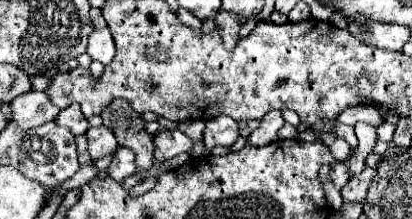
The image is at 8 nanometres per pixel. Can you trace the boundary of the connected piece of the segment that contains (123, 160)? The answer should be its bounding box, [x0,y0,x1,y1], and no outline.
[107,148,135,182]

